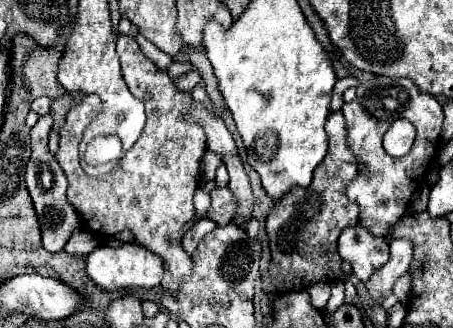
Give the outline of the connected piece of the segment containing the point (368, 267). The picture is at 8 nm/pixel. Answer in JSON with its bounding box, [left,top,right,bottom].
[339,223,389,281]

